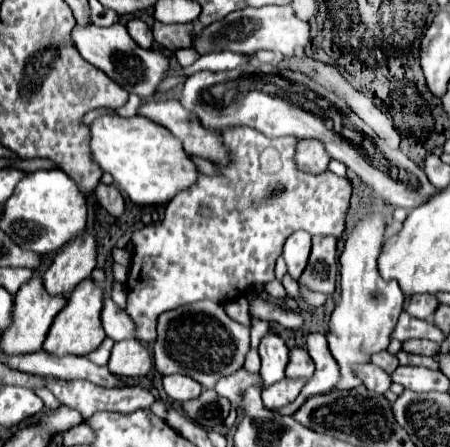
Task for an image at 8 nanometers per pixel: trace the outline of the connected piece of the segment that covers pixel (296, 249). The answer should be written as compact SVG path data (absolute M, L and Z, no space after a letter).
M298 231L294 235L290 235L284 243L284 259L288 265L288 273L298 279L302 275L302 271L308 265L308 257L310 257L310 233L306 231Z

